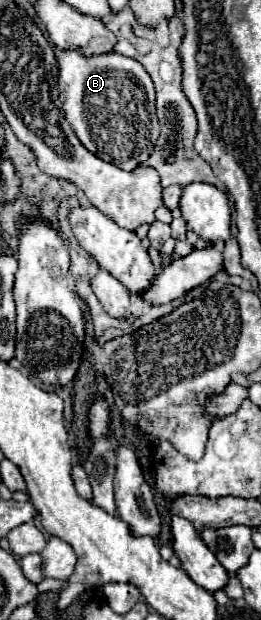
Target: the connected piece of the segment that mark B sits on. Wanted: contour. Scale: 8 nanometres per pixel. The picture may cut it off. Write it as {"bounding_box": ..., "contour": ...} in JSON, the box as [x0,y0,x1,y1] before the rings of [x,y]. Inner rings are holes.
{"bounding_box":[56,50,160,170],"contour":[[[62,50],[56,54],[56,62],[62,106],[78,140],[92,154],[122,170],[140,166],[154,152],[160,134],[154,86],[144,66],[118,52],[84,56],[80,50]]]}

